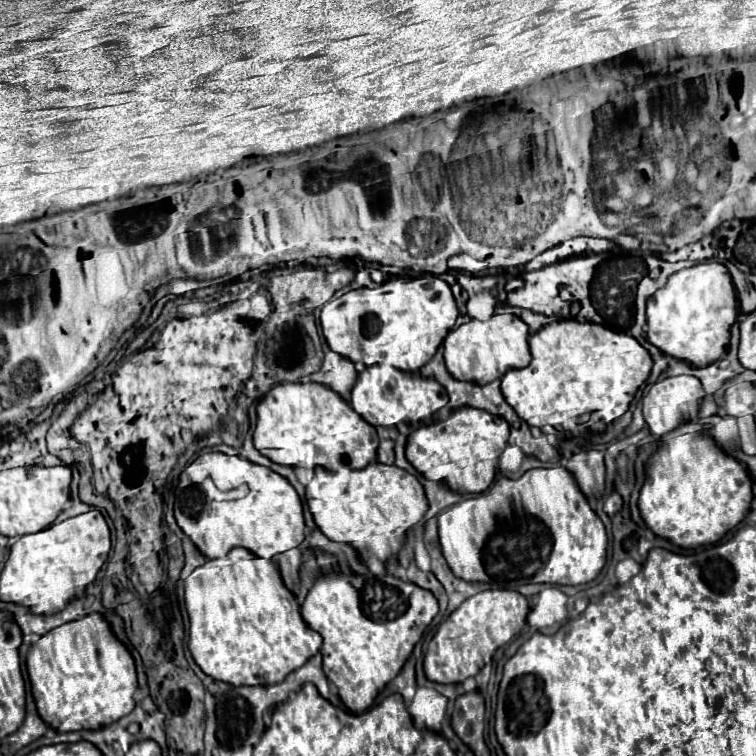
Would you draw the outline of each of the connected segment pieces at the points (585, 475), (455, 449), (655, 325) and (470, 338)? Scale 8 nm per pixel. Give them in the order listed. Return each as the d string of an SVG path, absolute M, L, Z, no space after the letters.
M582 451L568 459L566 469L574 475L580 491L586 497L600 497L604 491L602 473L604 473L604 459L600 451Z
M456 409L446 421L416 429L406 443L406 459L430 481L444 481L456 493L482 493L496 475L498 457L508 443L510 427L502 417L482 409Z
M714 261L700 263L670 275L668 283L648 299L648 341L670 357L706 367L724 355L736 315L738 303L728 269Z
M492 315L488 321L468 321L444 339L444 361L448 373L458 381L470 381L476 385L492 383L510 369L522 369L530 363L528 327L514 315Z

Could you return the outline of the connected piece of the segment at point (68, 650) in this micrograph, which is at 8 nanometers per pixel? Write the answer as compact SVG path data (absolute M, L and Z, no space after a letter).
M92 613L84 619L60 625L50 633L42 635L30 649L26 659L26 669L32 685L32 697L36 701L38 715L54 731L68 733L80 729L100 729L118 721L134 709L134 691L136 691L136 669L134 659L128 649L112 635L110 625L102 615Z

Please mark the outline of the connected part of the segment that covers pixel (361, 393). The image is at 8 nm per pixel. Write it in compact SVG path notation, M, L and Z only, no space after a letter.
M382 363L382 365L366 367L358 375L358 381L352 389L350 403L352 403L352 409L370 425L394 427L398 423L420 423L422 419L428 419L448 403L448 395L444 387L434 379L424 379Z

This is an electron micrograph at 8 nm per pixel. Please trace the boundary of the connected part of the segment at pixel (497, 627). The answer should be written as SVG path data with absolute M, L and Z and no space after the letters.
M488 589L480 591L474 597L466 599L436 631L434 639L428 645L428 651L424 655L424 671L426 677L434 683L444 683L444 685L456 685L464 683L468 677L474 677L482 667L484 667L484 655L492 657L492 653L508 643L524 625L526 625L526 615L528 615L528 599L520 595L518 591L508 591L508 589Z

